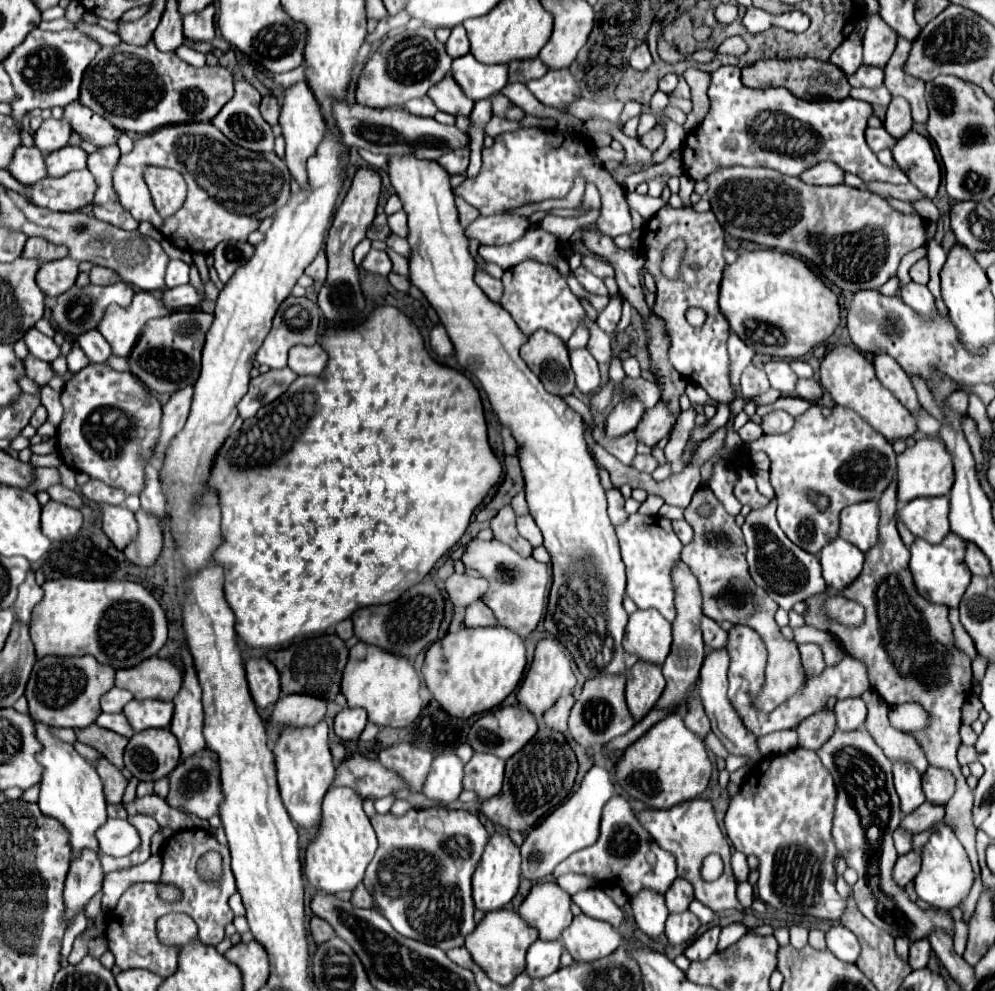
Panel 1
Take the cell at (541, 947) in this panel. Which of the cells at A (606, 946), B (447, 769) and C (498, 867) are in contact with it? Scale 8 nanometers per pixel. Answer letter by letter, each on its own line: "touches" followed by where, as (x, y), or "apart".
A: touches (563, 944)
B: apart
C: apart

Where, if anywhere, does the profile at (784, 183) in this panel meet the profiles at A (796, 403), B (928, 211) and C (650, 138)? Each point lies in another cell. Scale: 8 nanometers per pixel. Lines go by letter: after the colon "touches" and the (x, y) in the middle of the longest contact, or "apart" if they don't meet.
A: apart
B: touches (922, 217)
C: apart

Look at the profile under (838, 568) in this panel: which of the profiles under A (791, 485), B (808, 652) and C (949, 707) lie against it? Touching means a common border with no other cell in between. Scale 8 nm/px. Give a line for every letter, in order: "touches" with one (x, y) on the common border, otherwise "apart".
A: touches (827, 543)
B: apart
C: touches (852, 580)

